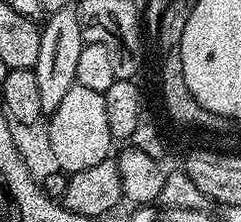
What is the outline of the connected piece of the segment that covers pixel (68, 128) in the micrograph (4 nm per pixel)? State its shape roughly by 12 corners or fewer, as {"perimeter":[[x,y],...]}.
{"perimeter":[[74,86],[50,114],[48,147],[65,173],[114,146],[106,101]]}

